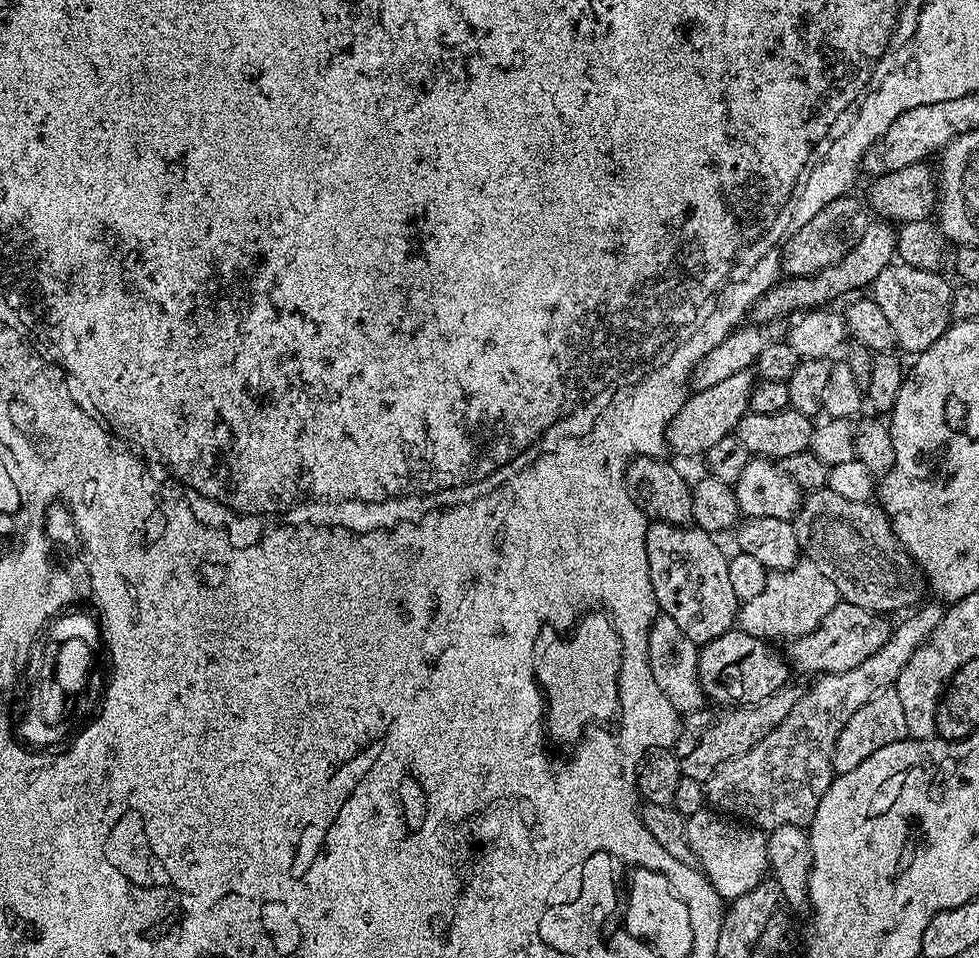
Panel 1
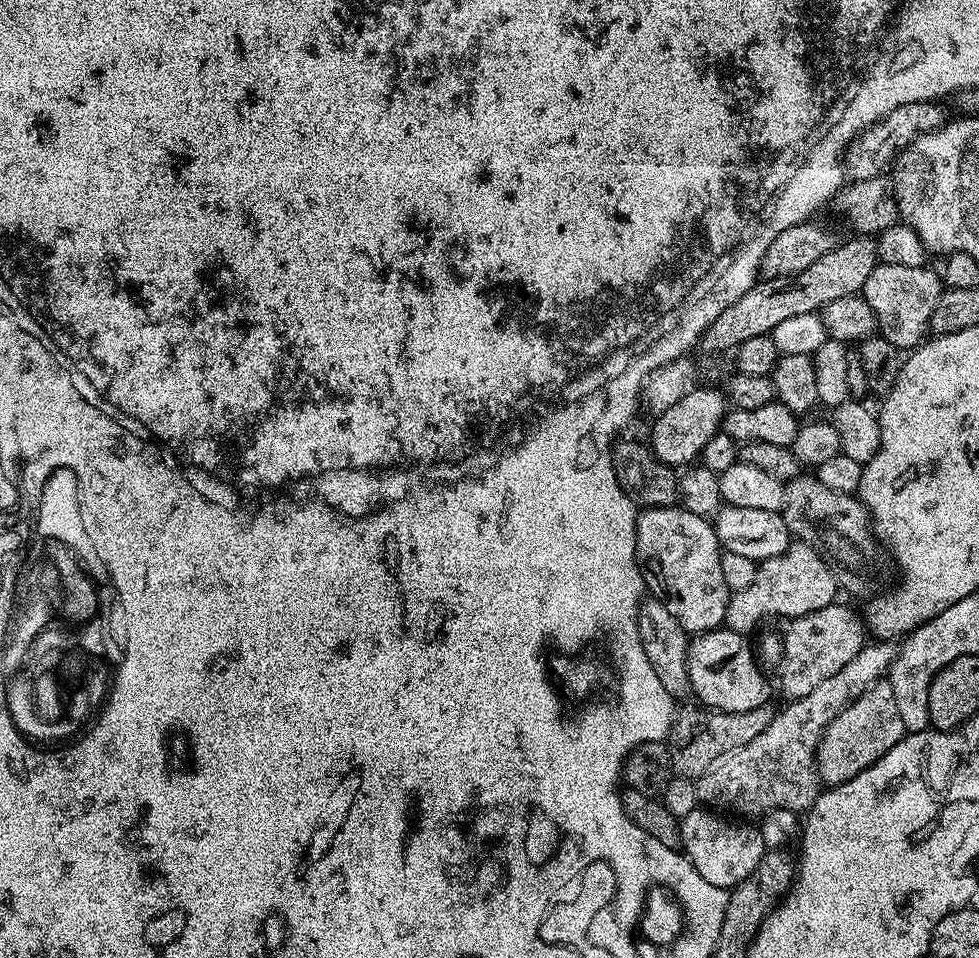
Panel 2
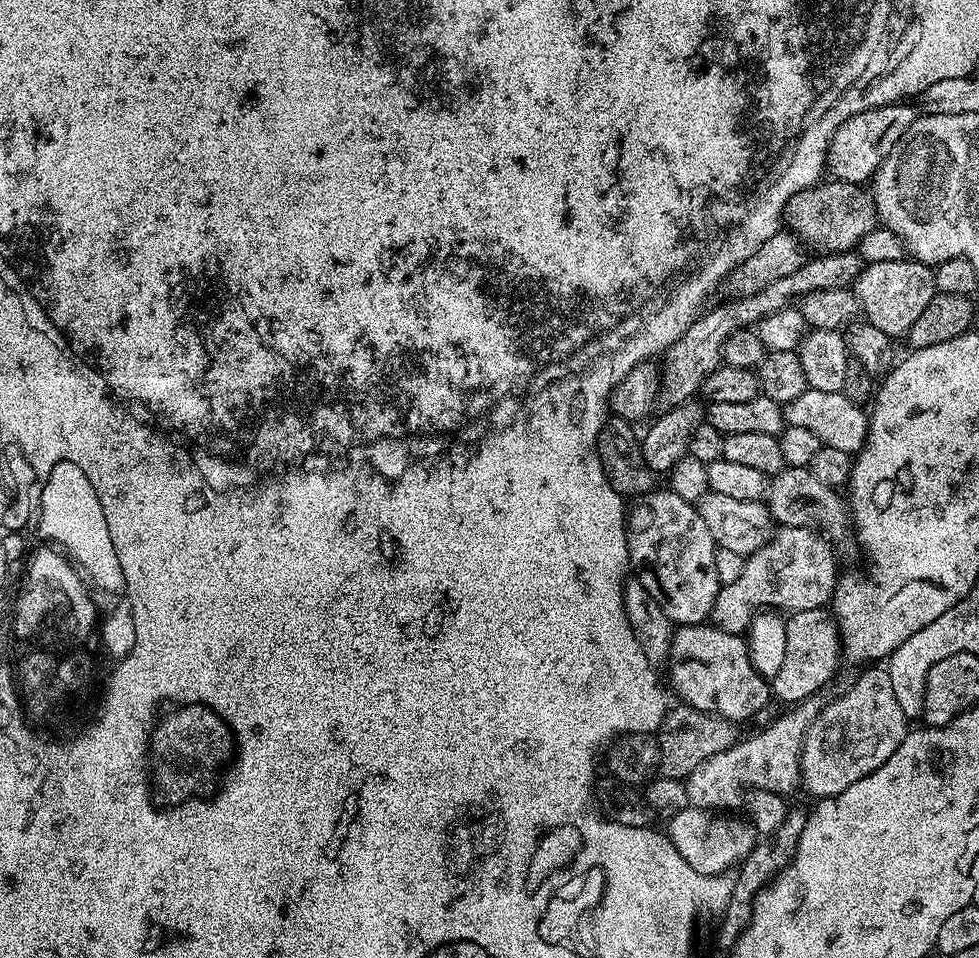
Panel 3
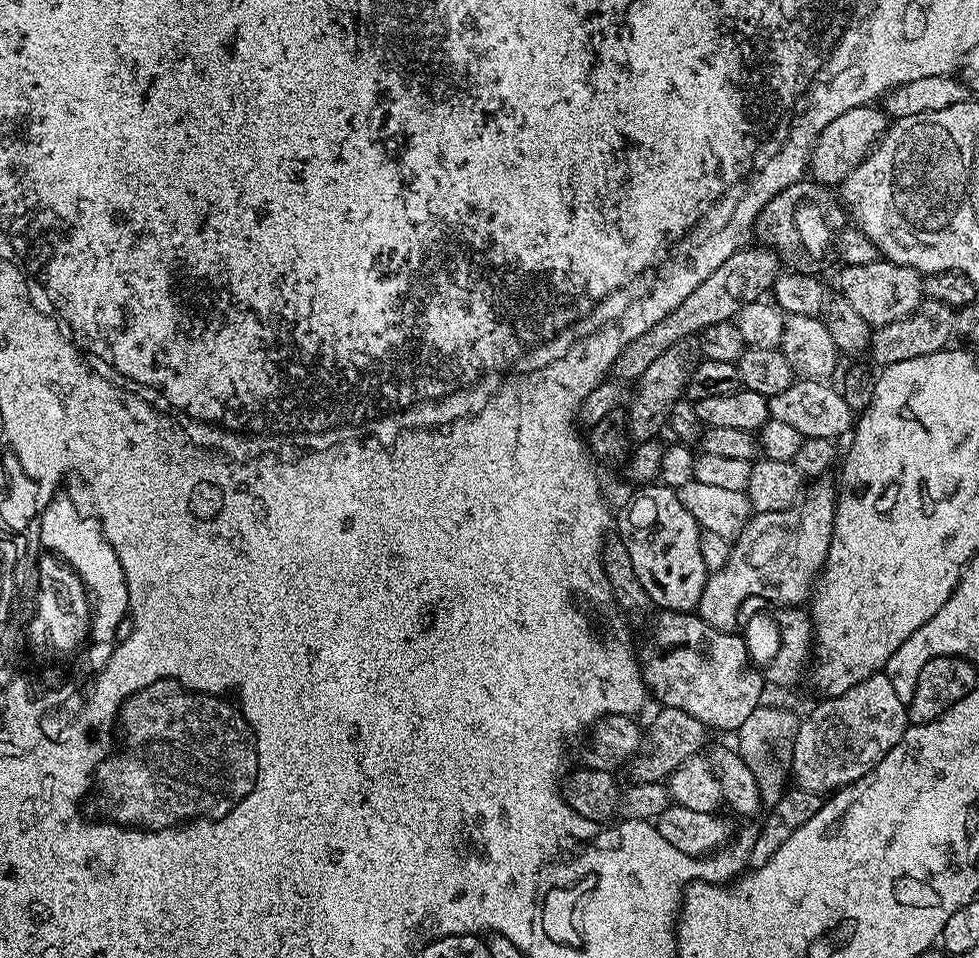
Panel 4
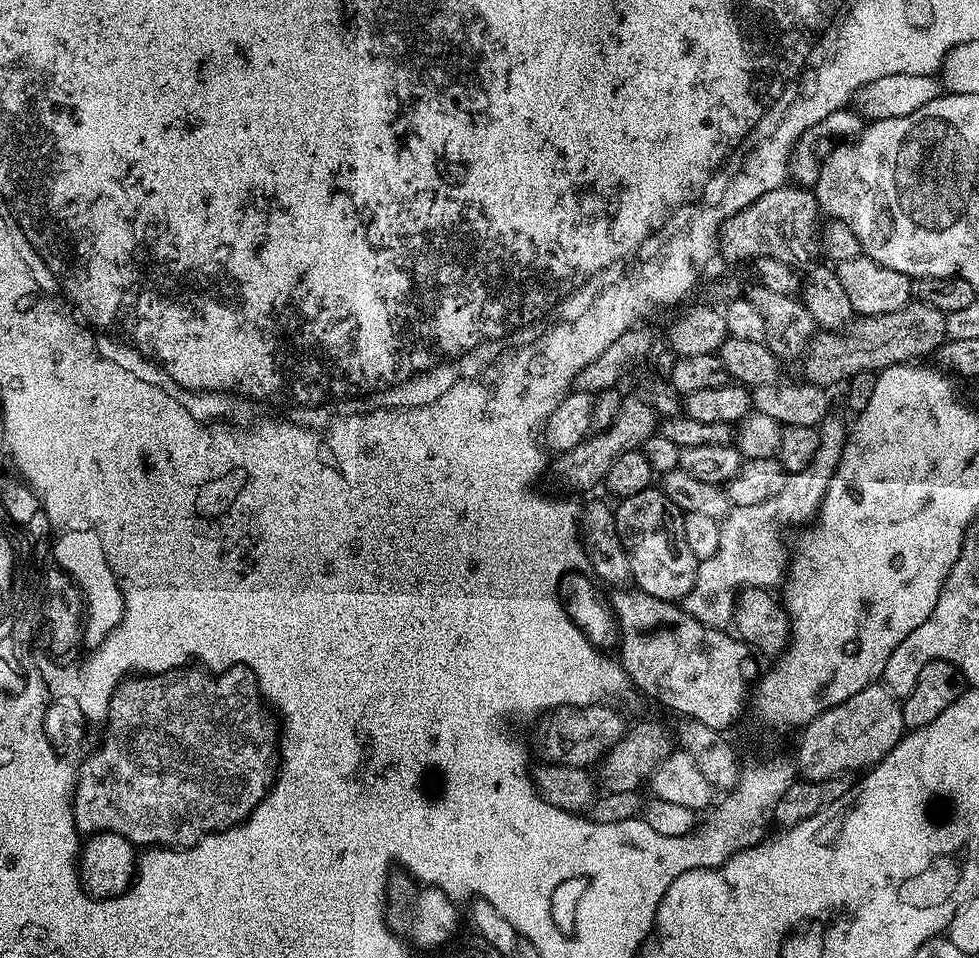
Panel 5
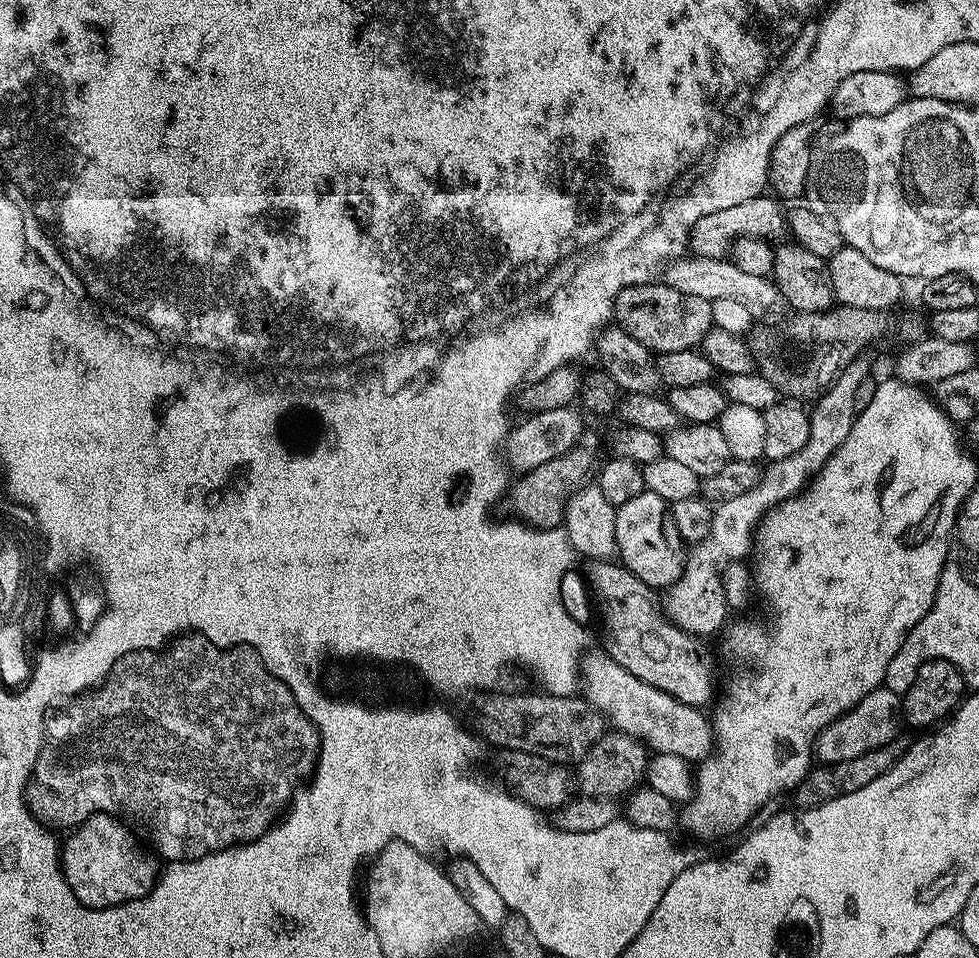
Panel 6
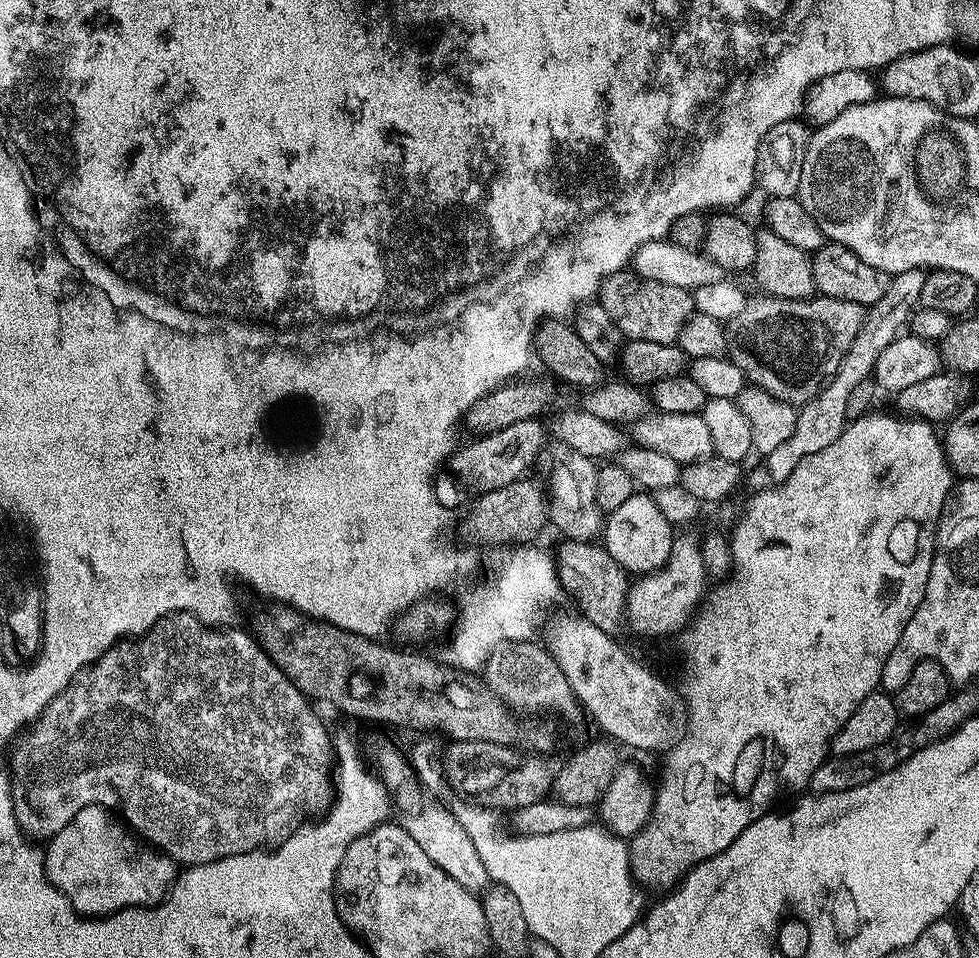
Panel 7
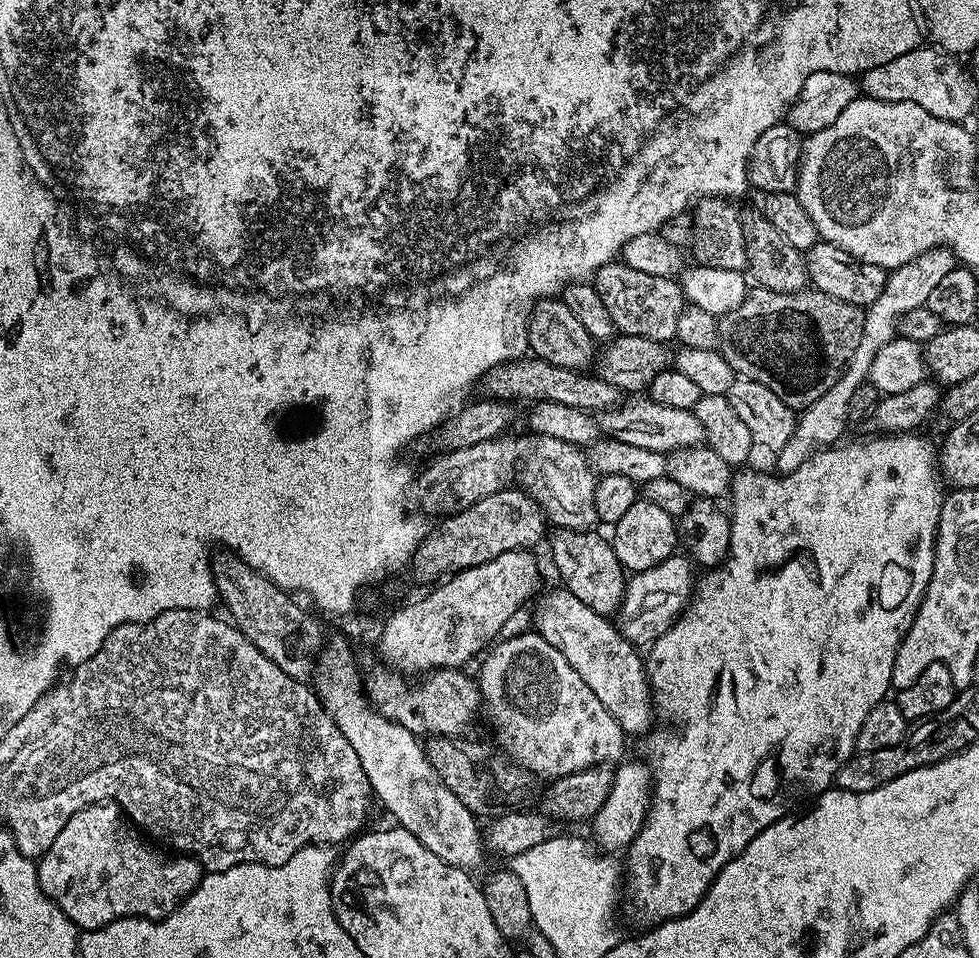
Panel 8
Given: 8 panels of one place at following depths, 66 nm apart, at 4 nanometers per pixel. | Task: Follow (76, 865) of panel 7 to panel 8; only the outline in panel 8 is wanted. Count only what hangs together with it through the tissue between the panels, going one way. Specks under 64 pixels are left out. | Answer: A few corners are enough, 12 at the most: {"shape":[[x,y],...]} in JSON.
{"shape":[[115,802],[88,804],[39,857],[77,928],[164,920],[200,885]]}

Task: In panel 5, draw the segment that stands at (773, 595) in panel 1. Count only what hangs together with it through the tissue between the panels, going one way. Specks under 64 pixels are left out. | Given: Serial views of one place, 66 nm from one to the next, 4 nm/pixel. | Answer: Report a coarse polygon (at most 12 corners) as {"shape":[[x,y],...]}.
{"shape":[[829,415],[820,448],[782,490],[720,521],[682,607],[727,629],[739,588],[776,590],[784,528],[820,511],[849,429]]}

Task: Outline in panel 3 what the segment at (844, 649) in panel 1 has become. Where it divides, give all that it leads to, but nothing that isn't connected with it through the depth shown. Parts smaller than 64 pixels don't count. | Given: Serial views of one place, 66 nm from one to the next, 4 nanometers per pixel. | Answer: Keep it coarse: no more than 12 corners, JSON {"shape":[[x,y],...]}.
{"shape":[[827,607],[783,621],[770,692],[784,706],[817,695],[842,664]]}

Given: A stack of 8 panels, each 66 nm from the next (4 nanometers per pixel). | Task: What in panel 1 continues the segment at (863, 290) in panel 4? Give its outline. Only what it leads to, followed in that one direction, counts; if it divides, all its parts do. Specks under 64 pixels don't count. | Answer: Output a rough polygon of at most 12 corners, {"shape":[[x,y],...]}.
{"shape":[[893,262],[870,298],[899,351],[926,351],[948,328],[953,285]]}

